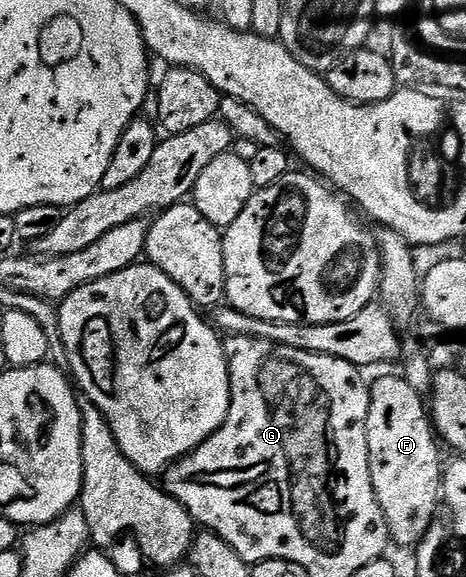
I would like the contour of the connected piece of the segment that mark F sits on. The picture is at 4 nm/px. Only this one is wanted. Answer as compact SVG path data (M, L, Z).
M399 374L384 375L370 387L370 413L368 414L368 460L370 477L378 505L388 522L388 533L393 544L415 548L434 525L436 506L442 503L442 462L437 436L430 418L429 408L422 400L421 392L415 391Z

